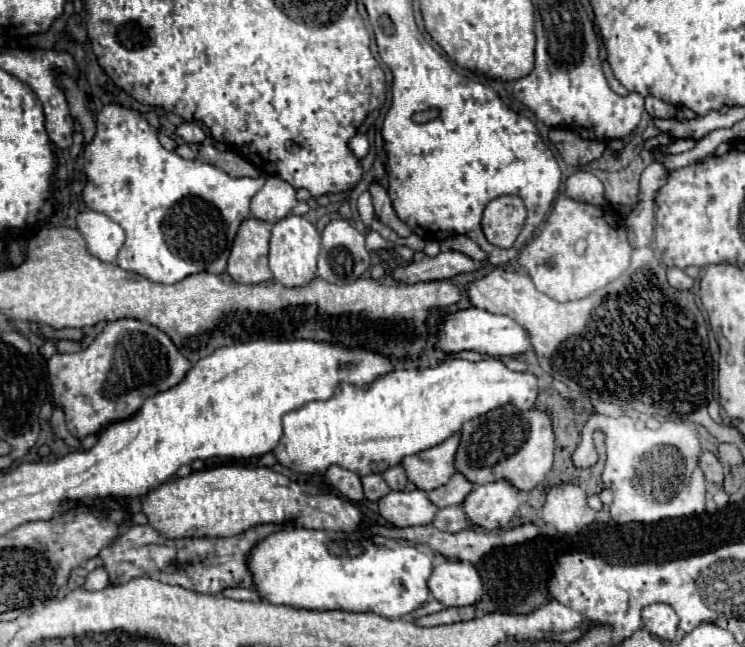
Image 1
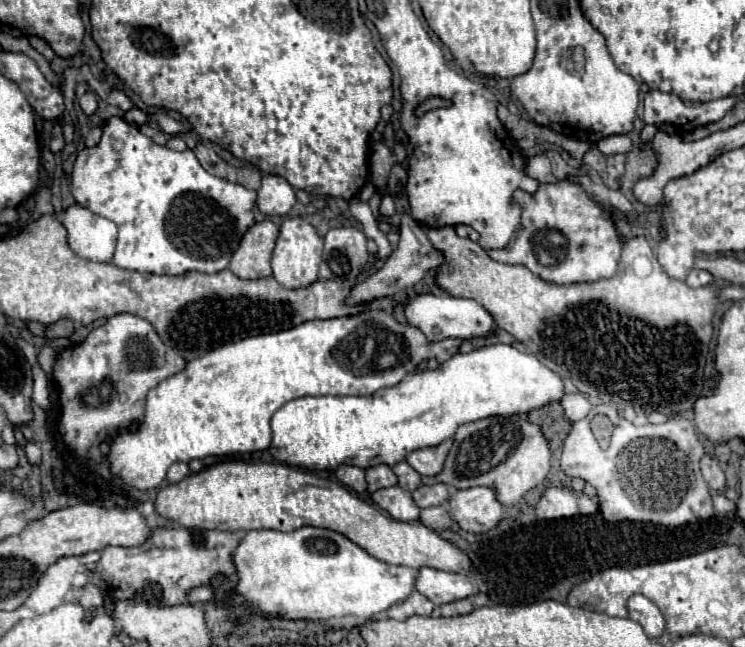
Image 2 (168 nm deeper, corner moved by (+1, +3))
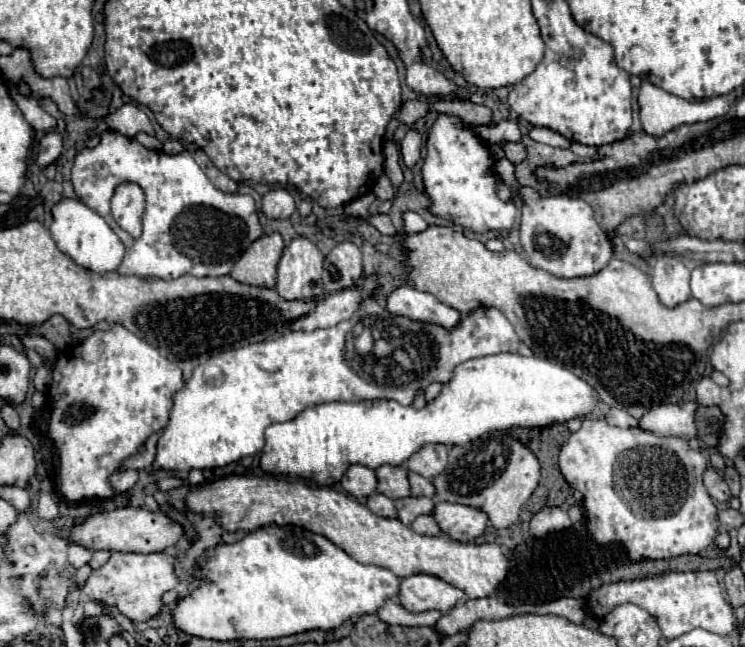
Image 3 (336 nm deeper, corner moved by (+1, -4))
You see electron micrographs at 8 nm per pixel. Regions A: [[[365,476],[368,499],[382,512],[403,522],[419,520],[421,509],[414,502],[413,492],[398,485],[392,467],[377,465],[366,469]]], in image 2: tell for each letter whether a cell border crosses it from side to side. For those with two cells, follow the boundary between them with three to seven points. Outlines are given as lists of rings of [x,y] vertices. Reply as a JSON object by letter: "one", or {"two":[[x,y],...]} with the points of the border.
{"A":{"two":[[397,485],[393,484],[379,488],[368,495]]}}

